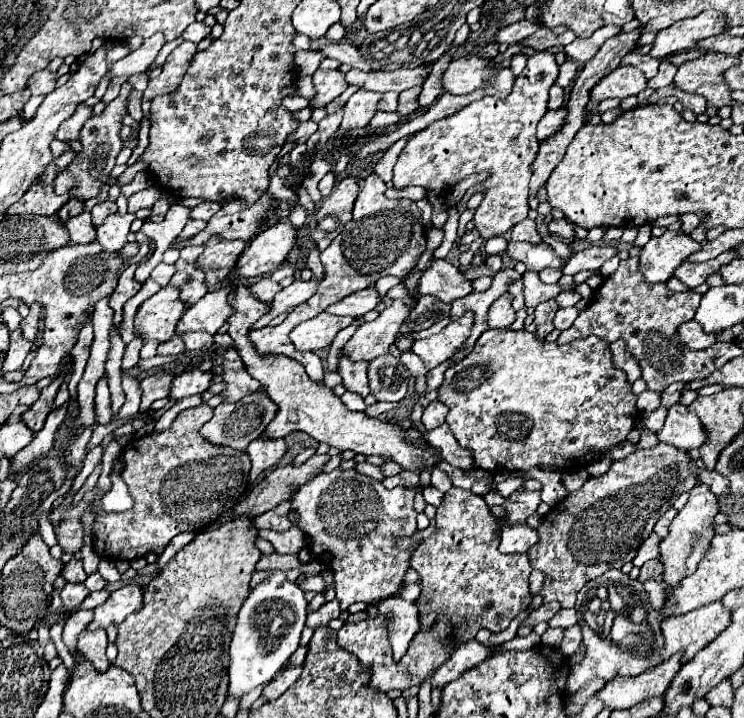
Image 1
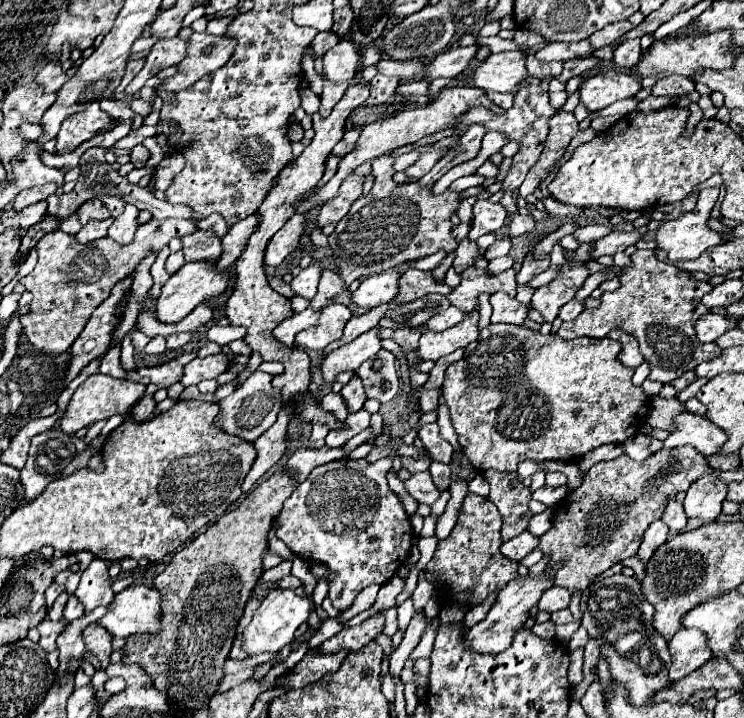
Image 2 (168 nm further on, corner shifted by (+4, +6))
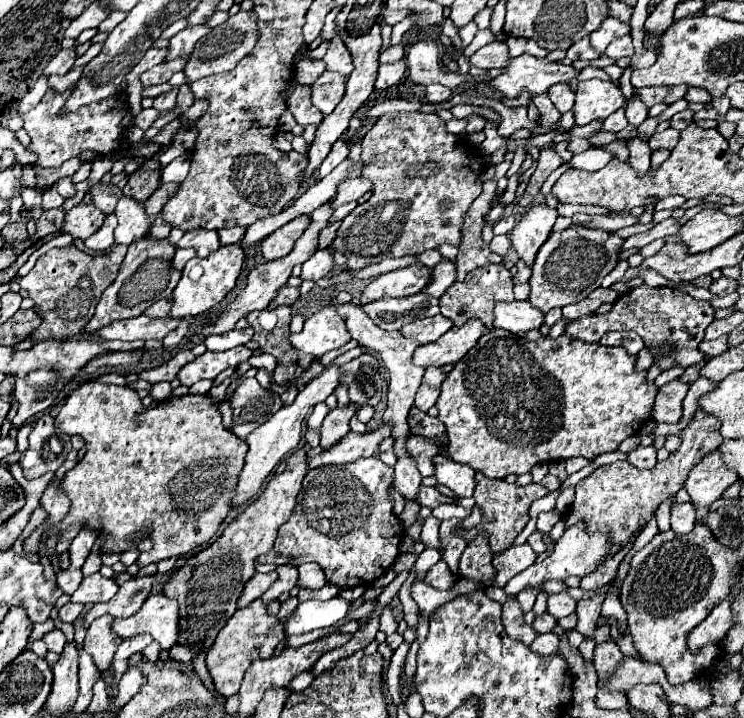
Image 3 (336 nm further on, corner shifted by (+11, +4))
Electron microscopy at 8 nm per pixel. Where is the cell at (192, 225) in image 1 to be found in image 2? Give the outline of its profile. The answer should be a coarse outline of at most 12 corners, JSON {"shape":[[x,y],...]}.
{"shape":[[221,215],[199,219],[199,229],[211,229],[217,237],[223,237],[229,229]]}

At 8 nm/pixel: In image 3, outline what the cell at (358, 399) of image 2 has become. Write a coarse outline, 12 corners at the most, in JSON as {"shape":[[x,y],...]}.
{"shape":[[354,403],[336,407],[322,423],[322,451],[350,431]]}

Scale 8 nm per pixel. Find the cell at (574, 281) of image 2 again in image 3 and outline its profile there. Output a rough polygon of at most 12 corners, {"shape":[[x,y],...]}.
{"shape":[[584,225],[552,231],[532,265],[530,303],[582,301],[624,239]]}

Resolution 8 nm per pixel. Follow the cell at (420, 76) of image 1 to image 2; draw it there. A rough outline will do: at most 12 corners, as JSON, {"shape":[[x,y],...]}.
{"shape":[[477,45],[439,53],[425,65],[423,81],[461,75]]}

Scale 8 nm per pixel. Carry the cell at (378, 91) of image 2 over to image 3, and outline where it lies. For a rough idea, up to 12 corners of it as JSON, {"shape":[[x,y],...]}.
{"shape":[[406,61],[386,63],[378,69],[376,89],[398,85],[406,75]]}

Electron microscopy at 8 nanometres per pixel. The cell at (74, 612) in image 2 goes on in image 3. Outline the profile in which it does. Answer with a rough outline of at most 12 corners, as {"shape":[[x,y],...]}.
{"shape":[[66,603],[58,611],[64,623],[74,623],[80,615],[80,603]]}

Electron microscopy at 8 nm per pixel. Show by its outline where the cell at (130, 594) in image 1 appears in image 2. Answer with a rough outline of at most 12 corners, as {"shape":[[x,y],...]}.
{"shape":[[131,585],[99,619],[113,637],[159,631],[157,589]]}

